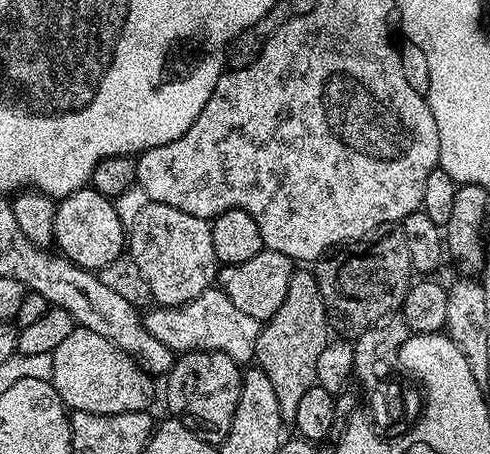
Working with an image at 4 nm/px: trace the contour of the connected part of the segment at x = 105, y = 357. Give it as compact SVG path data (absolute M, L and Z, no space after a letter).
M76 326L52 353L53 375L51 383L67 408L72 412L89 411L91 414L124 414L125 411L146 412L155 397L154 378L144 372L135 360L115 345L114 342L101 335Z

